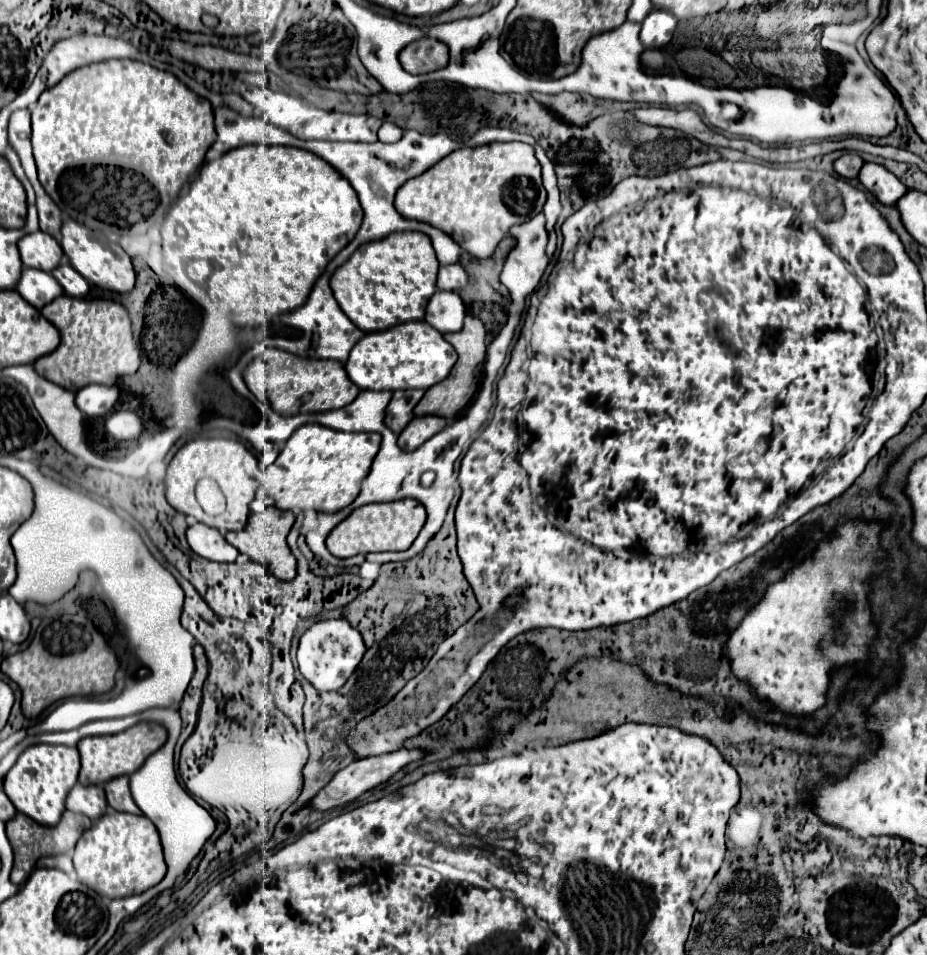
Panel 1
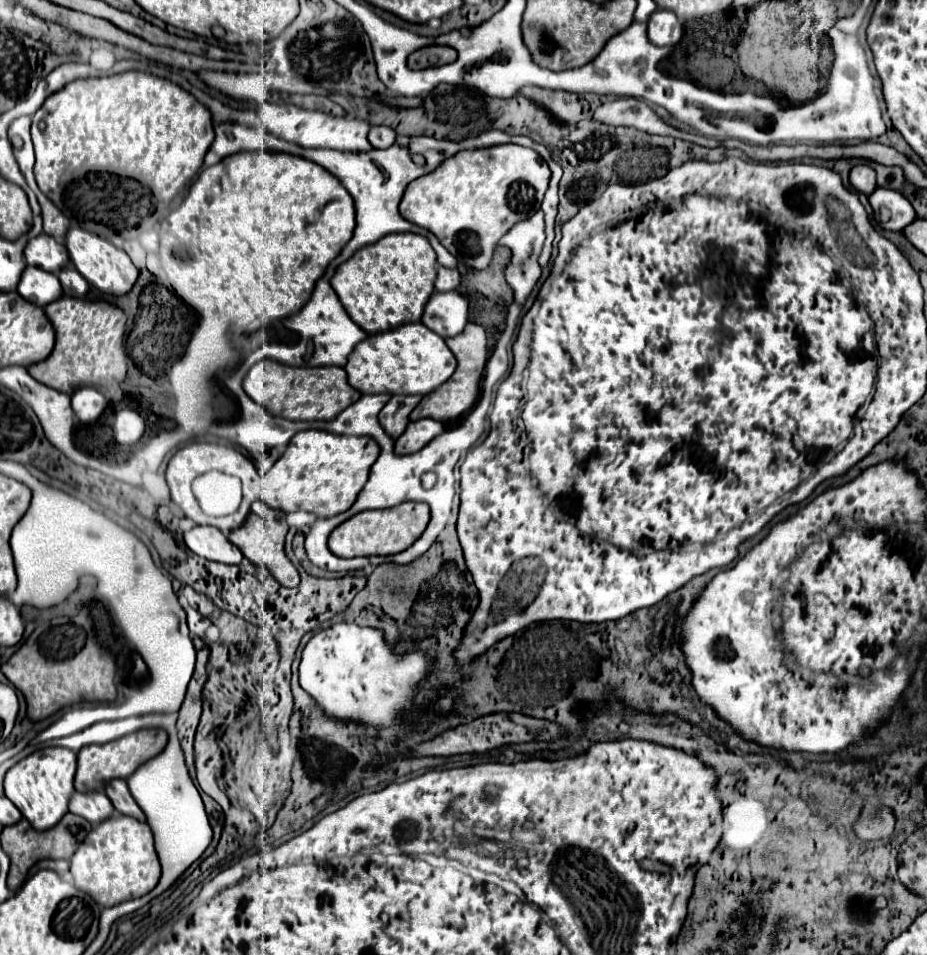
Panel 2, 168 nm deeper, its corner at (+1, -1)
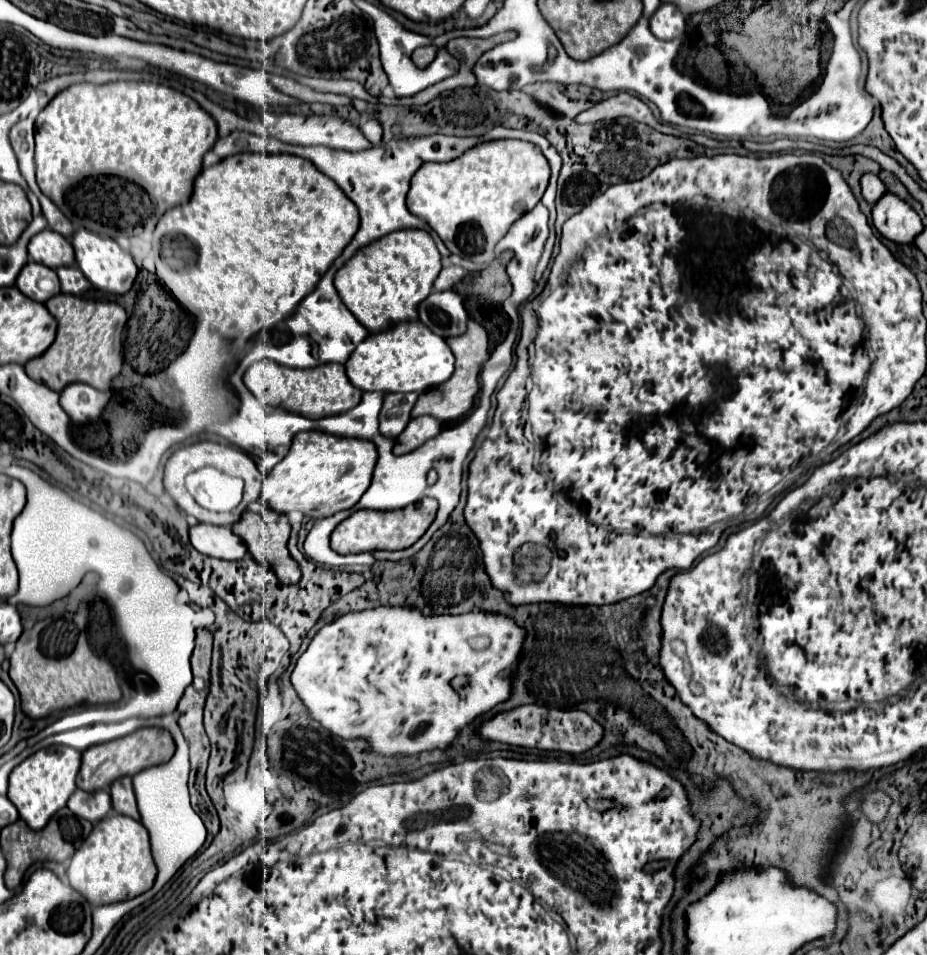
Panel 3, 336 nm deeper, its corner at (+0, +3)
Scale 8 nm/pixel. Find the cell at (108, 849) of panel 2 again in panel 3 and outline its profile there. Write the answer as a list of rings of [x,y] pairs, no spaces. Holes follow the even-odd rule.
[[[120,813],[104,817],[94,825],[88,839],[72,856],[67,875],[70,885],[76,887],[76,891],[80,891],[92,905],[108,905],[142,895],[156,879],[156,863],[150,853],[146,827]]]

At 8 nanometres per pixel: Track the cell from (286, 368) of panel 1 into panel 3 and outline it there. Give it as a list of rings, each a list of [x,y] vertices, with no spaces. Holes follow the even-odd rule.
[[[262,359],[246,371],[244,385],[256,395],[260,403],[272,407],[284,407],[292,413],[310,419],[320,419],[320,417],[348,411],[356,403],[360,403],[362,397],[362,391],[358,391],[350,383],[350,379],[346,377],[346,369],[340,363],[324,363],[312,369],[292,369],[292,367],[278,365],[276,361],[270,359]]]

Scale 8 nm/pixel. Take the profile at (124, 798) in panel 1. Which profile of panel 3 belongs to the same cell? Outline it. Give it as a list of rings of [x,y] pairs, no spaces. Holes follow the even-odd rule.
[[[130,777],[116,779],[110,787],[110,795],[112,795],[112,807],[114,807],[116,813],[128,815],[128,817],[140,821],[140,813],[138,813],[138,807],[136,807],[136,797],[134,797]]]

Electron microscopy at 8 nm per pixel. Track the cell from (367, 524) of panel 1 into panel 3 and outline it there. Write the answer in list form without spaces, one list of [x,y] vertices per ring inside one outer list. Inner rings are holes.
[[[422,499],[414,505],[408,505],[404,509],[394,511],[372,511],[362,509],[354,511],[348,519],[344,519],[334,531],[332,531],[332,549],[338,553],[364,553],[364,551],[376,551],[376,549],[388,549],[398,551],[414,545],[430,527],[438,511],[438,503],[434,499]]]

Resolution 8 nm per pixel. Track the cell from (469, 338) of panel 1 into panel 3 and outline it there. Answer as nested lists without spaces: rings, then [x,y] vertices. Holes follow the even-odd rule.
[[[468,321],[466,333],[462,333],[458,337],[448,337],[446,343],[456,357],[456,371],[452,373],[452,379],[448,379],[448,383],[442,383],[440,387],[434,387],[434,389],[430,389],[418,397],[418,401],[412,409],[412,417],[432,415],[440,421],[454,421],[454,419],[464,417],[474,405],[474,397],[480,391],[478,375],[480,375],[482,363],[488,359],[488,333],[480,323]]]

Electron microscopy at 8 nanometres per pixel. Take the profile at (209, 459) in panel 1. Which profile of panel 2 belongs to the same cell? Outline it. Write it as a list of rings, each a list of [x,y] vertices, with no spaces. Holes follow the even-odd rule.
[[[191,443],[191,445],[181,447],[181,449],[171,457],[171,461],[169,461],[169,465],[167,465],[167,485],[169,485],[169,489],[171,489],[171,501],[183,511],[185,517],[193,519],[197,525],[215,525],[215,527],[221,529],[223,533],[229,533],[229,531],[241,527],[241,523],[245,521],[245,517],[247,517],[247,513],[249,513],[251,503],[253,503],[255,499],[259,499],[257,483],[259,483],[259,473],[257,473],[257,469],[255,469],[255,465],[253,465],[245,455],[241,455],[235,447],[229,447],[229,445],[219,445],[219,443]],[[209,469],[223,471],[223,473],[227,473],[227,475],[235,475],[235,477],[239,477],[239,479],[243,481],[245,495],[243,495],[241,509],[239,509],[235,515],[227,515],[227,517],[207,517],[207,515],[199,509],[197,501],[189,495],[189,483],[191,483],[197,475],[201,475],[201,473],[205,473],[205,471],[209,471]]]

